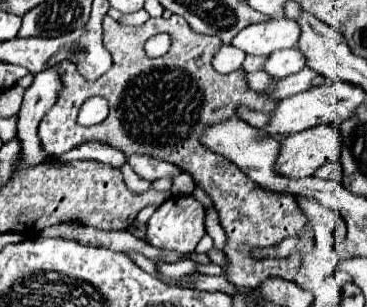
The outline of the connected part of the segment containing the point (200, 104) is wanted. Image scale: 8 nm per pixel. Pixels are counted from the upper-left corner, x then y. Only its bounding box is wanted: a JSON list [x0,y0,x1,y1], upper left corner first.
[39,16,307,288]

